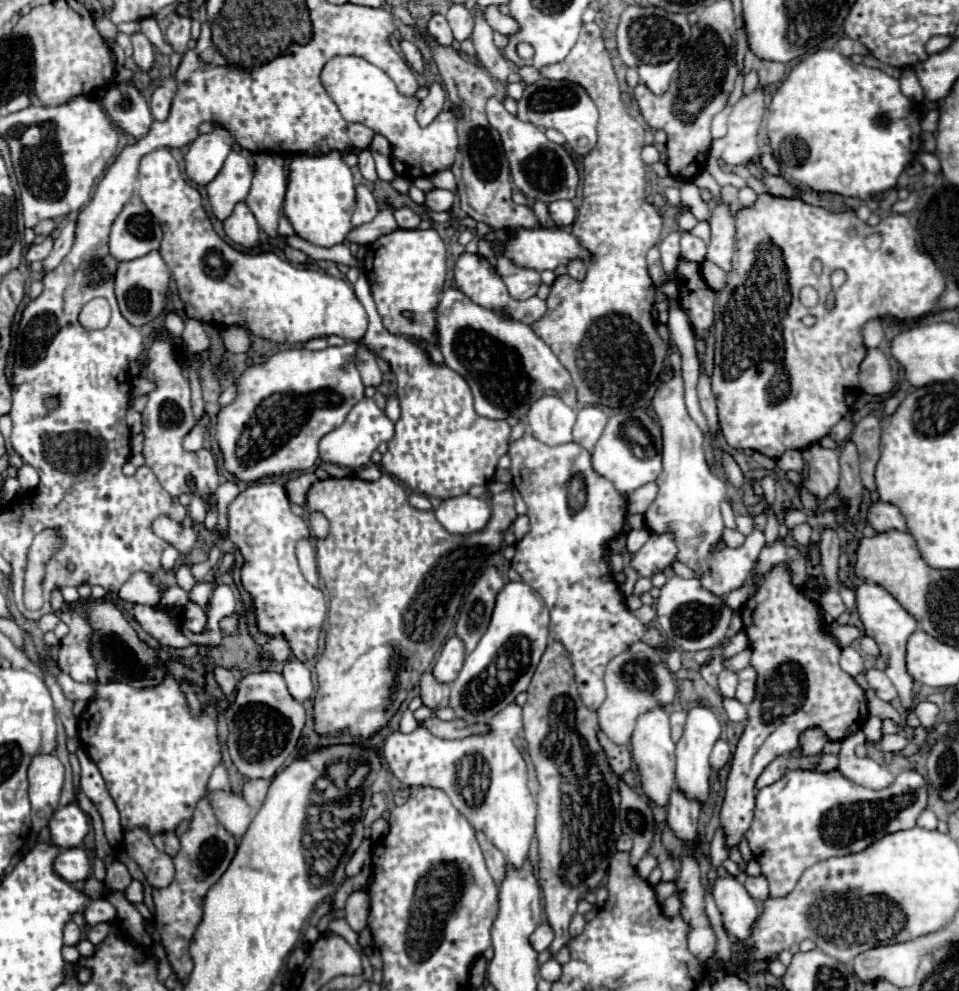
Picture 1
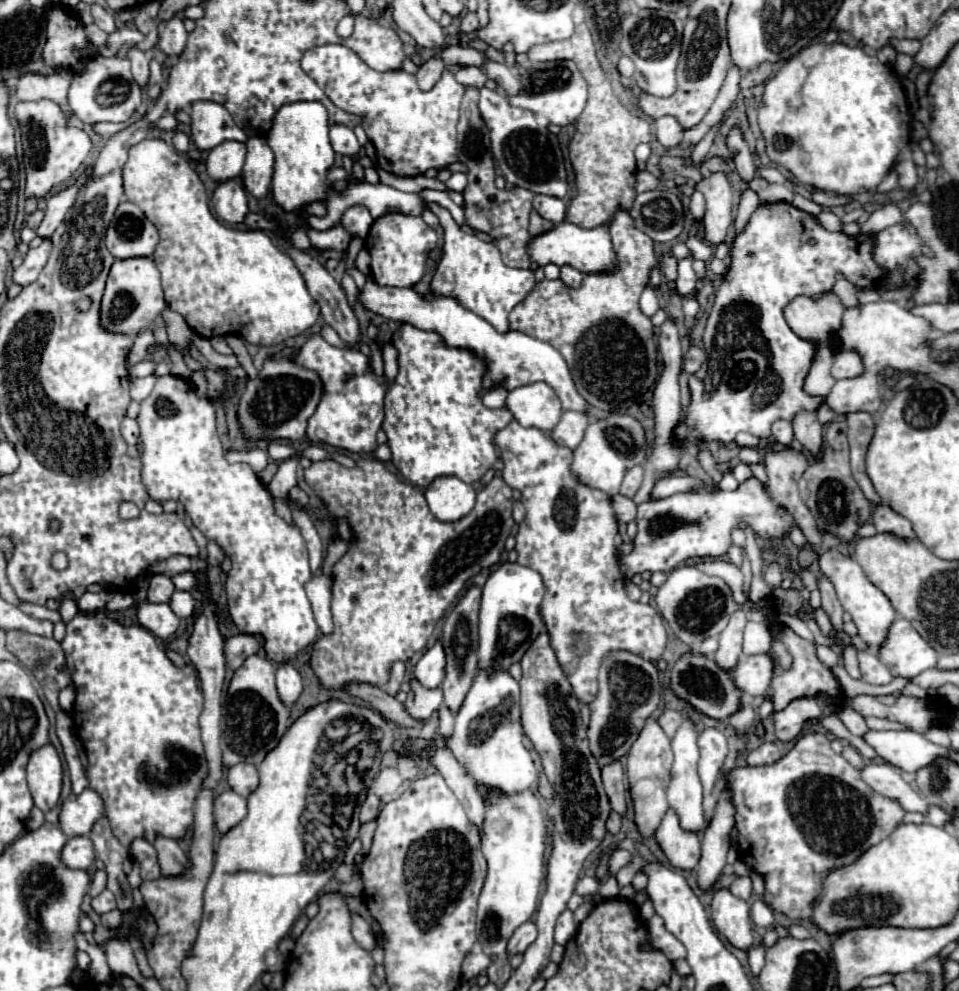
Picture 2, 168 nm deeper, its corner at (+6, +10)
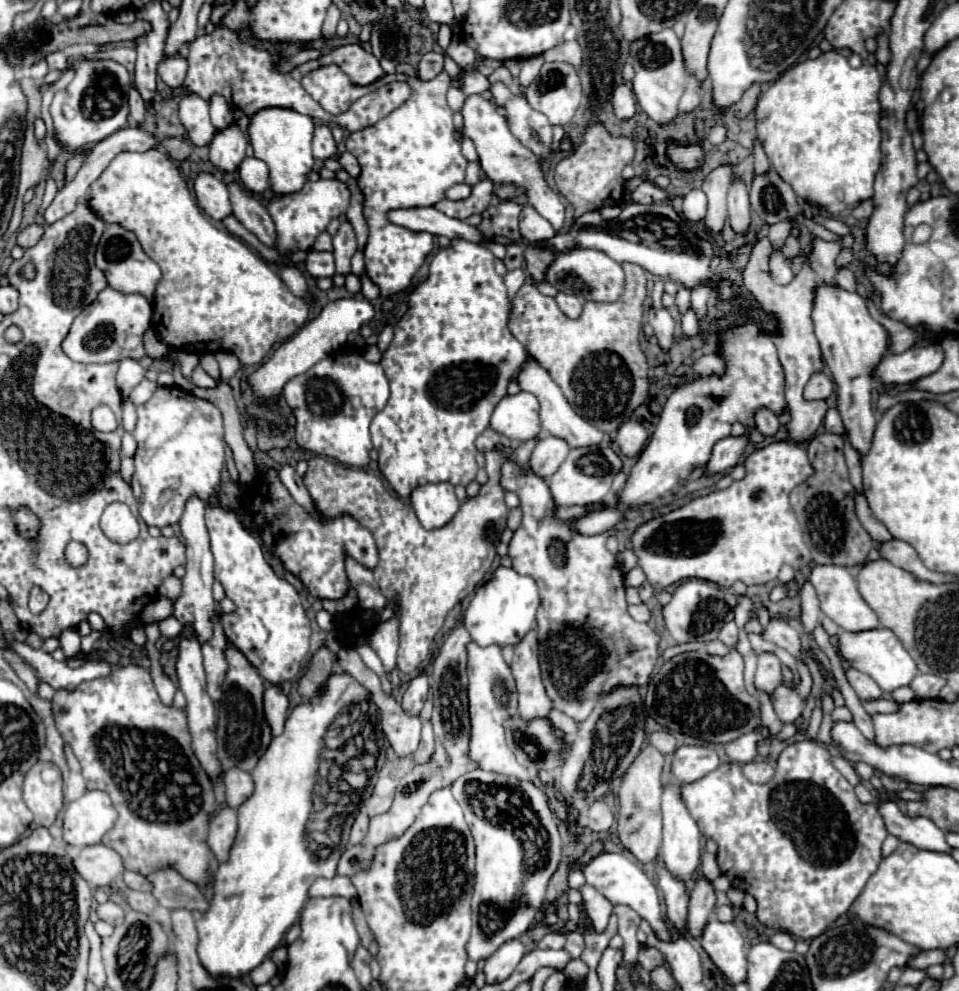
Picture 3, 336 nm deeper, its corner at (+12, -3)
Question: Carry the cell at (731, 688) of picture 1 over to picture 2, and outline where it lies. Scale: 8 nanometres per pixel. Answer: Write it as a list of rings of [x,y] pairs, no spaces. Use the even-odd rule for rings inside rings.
[[[736,610],[728,622],[728,626],[722,630],[720,634],[720,646],[714,654],[714,662],[730,672],[736,662],[738,662],[738,656],[742,654],[742,632],[744,632],[744,626],[746,626],[746,612],[744,610]]]

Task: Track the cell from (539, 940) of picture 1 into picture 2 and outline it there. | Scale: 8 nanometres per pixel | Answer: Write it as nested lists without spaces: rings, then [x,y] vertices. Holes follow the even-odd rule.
[[[532,920],[518,926],[518,930],[510,938],[510,956],[518,954],[518,952],[524,952],[536,940],[536,936],[538,936],[538,928]]]

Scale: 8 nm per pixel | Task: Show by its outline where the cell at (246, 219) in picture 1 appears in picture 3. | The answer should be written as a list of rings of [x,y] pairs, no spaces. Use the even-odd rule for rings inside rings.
[[[198,173],[194,177],[194,195],[198,205],[216,221],[232,213],[232,203],[226,183],[212,173]]]

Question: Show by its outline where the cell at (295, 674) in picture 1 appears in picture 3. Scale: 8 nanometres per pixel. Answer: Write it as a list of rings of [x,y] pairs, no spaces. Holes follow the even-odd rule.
[[[268,687],[264,691],[264,717],[274,737],[284,731],[284,721],[288,717],[288,697],[278,687]]]

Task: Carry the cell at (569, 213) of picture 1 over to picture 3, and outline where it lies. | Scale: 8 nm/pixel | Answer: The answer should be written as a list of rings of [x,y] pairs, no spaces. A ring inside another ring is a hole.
[[[526,205],[520,213],[520,235],[522,235],[522,239],[534,243],[534,241],[550,239],[552,235],[556,235],[556,231],[542,215],[536,213],[534,207]]]

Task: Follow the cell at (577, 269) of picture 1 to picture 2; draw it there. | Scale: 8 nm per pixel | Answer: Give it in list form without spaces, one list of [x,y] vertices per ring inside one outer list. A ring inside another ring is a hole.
[[[562,266],[560,268],[560,280],[566,282],[568,286],[580,286],[582,272],[580,270],[574,270],[572,266]]]

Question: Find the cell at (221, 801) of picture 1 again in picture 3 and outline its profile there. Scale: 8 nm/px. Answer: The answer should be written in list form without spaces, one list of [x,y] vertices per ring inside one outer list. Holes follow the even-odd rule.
[[[222,807],[216,815],[212,815],[206,839],[218,863],[228,861],[234,839],[236,839],[236,811],[230,807]]]

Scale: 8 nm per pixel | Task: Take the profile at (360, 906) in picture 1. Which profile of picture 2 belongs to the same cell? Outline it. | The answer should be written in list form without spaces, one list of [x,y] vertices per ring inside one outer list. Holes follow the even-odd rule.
[[[352,912],[352,936],[354,936],[354,940],[356,940],[364,950],[372,950],[372,948],[376,946],[374,934],[372,934],[370,926],[368,926],[366,920],[364,920],[360,914],[356,914],[356,912]]]

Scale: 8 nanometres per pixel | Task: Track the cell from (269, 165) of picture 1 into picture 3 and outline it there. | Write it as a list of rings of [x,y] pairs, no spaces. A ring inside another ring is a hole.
[[[246,157],[240,163],[240,181],[252,193],[262,193],[270,185],[270,181],[268,181],[268,165],[264,161],[256,159],[256,157]]]

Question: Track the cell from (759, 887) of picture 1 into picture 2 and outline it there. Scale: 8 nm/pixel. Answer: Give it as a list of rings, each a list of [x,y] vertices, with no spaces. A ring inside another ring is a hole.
[[[738,876],[730,884],[730,892],[742,900],[748,900],[752,896],[752,878],[750,876]]]

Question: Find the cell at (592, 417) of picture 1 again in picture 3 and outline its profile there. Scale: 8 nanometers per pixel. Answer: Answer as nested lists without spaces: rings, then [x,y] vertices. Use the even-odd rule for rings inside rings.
[[[542,437],[540,443],[536,445],[536,449],[532,451],[532,457],[530,457],[530,469],[542,477],[542,479],[548,479],[560,465],[562,461],[568,457],[568,443],[564,443],[562,439],[556,439],[556,437]]]

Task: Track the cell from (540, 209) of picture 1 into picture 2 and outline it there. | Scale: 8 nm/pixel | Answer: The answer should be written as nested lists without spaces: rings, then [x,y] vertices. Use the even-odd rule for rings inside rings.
[[[532,210],[532,216],[530,216],[530,234],[542,234],[542,230],[550,230],[550,222],[546,222],[536,210]]]

